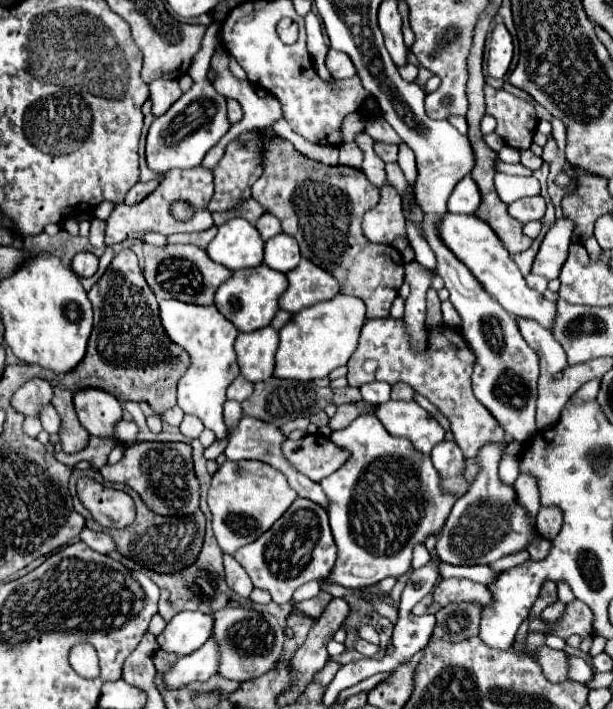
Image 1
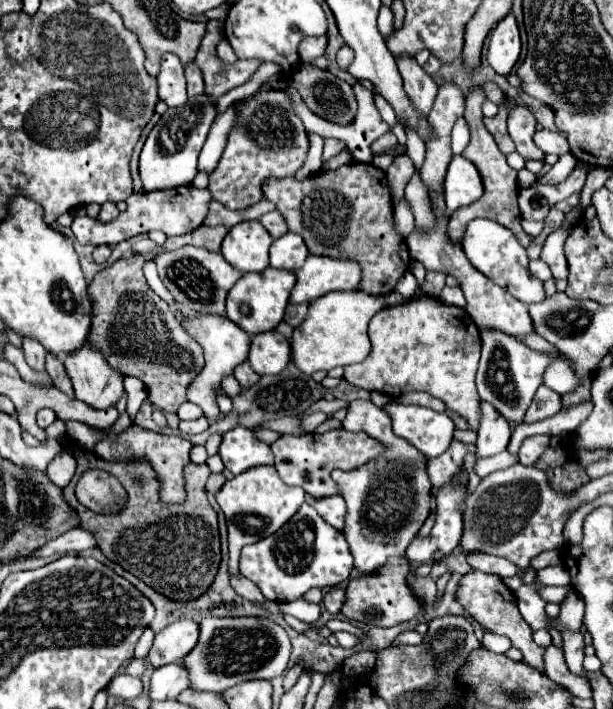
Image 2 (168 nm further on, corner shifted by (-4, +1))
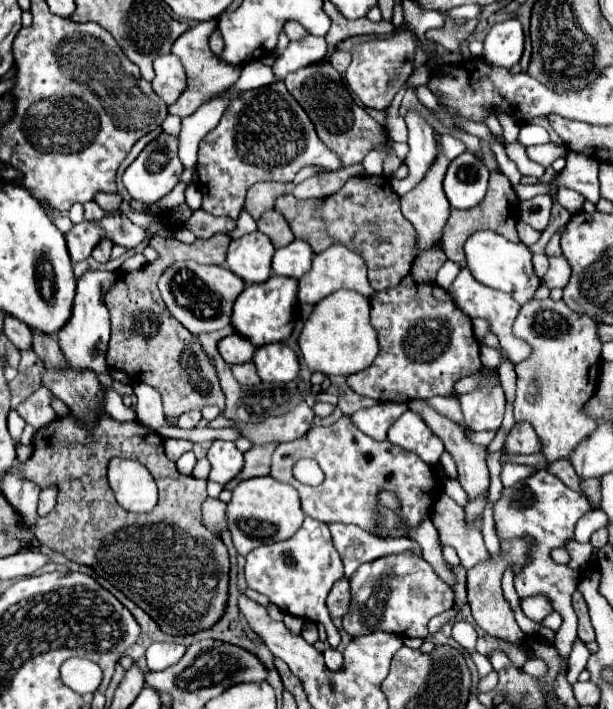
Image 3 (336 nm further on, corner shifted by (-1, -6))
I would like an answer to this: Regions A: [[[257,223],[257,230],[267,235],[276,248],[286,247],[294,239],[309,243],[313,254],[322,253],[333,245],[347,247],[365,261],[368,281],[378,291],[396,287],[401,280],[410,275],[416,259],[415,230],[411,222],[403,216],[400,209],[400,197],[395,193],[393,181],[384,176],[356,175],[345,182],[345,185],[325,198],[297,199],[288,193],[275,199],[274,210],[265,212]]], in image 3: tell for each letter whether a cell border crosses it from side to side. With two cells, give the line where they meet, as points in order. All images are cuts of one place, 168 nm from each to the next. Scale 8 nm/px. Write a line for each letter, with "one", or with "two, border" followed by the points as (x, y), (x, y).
A: two, border (273, 210), (276, 210), (286, 220), (290, 231), (296, 238)

